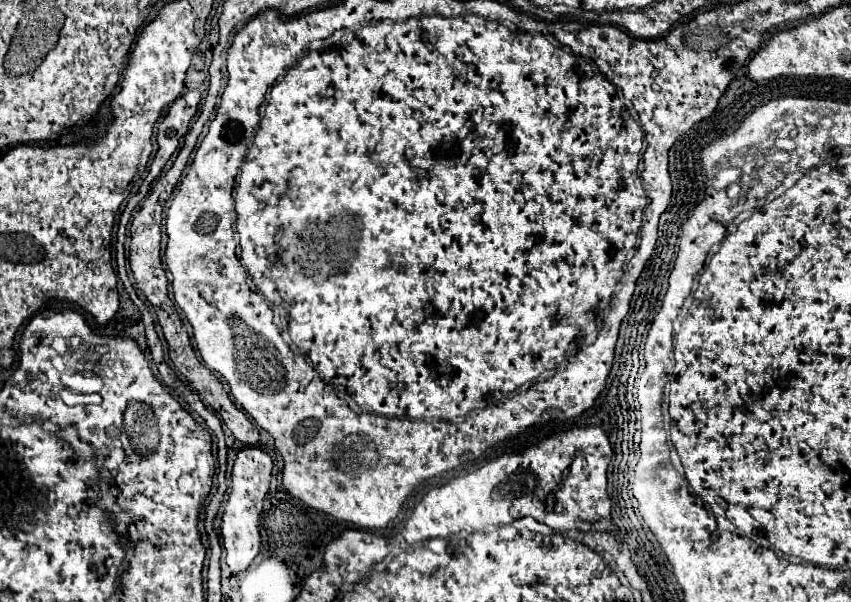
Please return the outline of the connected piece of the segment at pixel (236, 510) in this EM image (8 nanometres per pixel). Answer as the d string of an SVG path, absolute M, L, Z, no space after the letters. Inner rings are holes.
M244 447L238 451L234 467L232 467L230 495L228 495L224 515L222 515L222 525L220 525L220 541L226 553L226 563L234 573L244 571L260 551L258 525L260 525L264 497L270 485L270 471L272 471L272 459L260 447Z

